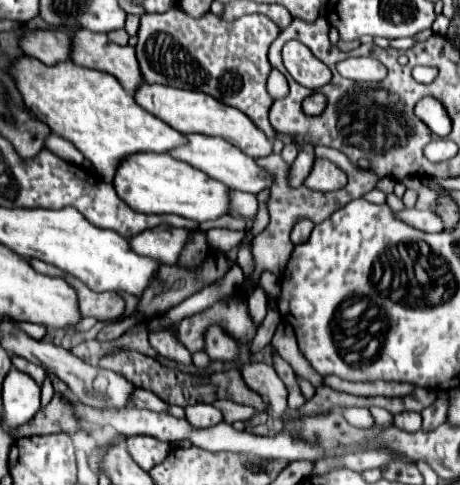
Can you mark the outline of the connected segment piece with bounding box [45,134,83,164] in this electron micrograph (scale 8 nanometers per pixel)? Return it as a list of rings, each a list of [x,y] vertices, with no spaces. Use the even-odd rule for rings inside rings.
[[[49,134],[45,138],[45,148],[51,150],[53,154],[57,154],[59,158],[65,158],[65,160],[69,160],[73,164],[81,164],[83,162],[81,152],[69,140],[65,140],[65,138],[57,136],[57,134]]]

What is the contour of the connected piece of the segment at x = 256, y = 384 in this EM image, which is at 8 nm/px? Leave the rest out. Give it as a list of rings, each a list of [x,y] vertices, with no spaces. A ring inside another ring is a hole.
[[[247,362],[239,366],[239,372],[245,384],[270,404],[273,428],[281,430],[283,428],[281,417],[288,408],[288,391],[283,380],[273,370],[273,366],[263,362]]]

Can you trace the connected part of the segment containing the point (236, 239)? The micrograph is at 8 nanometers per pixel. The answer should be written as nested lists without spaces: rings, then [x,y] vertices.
[[[213,228],[207,232],[207,240],[213,248],[221,252],[229,252],[231,248],[239,246],[241,240],[245,238],[243,230],[227,230],[227,228]]]

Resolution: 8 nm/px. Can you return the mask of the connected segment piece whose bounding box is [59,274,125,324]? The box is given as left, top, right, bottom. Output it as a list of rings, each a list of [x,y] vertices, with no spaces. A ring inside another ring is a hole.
[[[59,274],[59,278],[63,278],[77,292],[81,316],[91,316],[99,324],[107,324],[125,314],[125,300],[117,292],[93,292],[81,280],[69,274]]]

